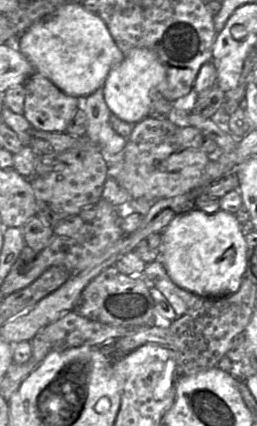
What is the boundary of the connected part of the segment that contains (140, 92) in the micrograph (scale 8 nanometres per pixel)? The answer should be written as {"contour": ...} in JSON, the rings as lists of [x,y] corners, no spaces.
{"contour":[[[147,48],[131,49],[123,61],[110,70],[102,86],[104,101],[111,114],[130,124],[148,117],[154,97],[161,96],[159,86],[165,76],[165,68],[154,52]]]}

